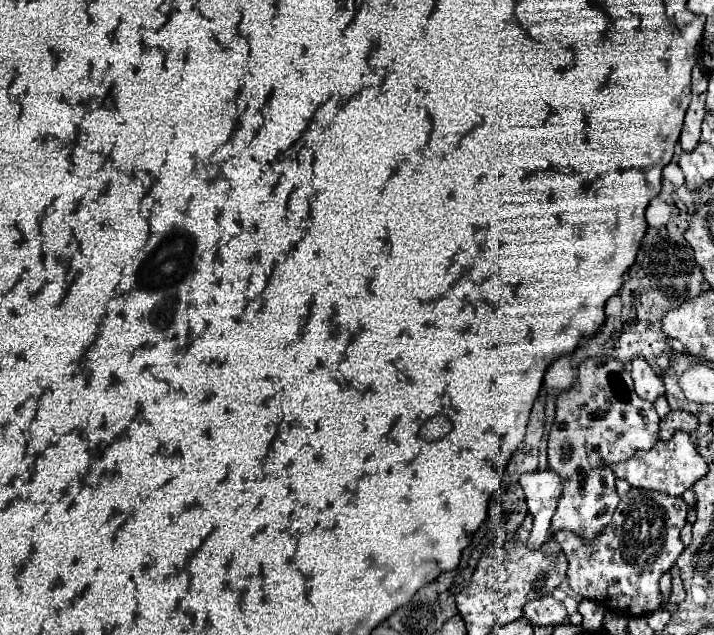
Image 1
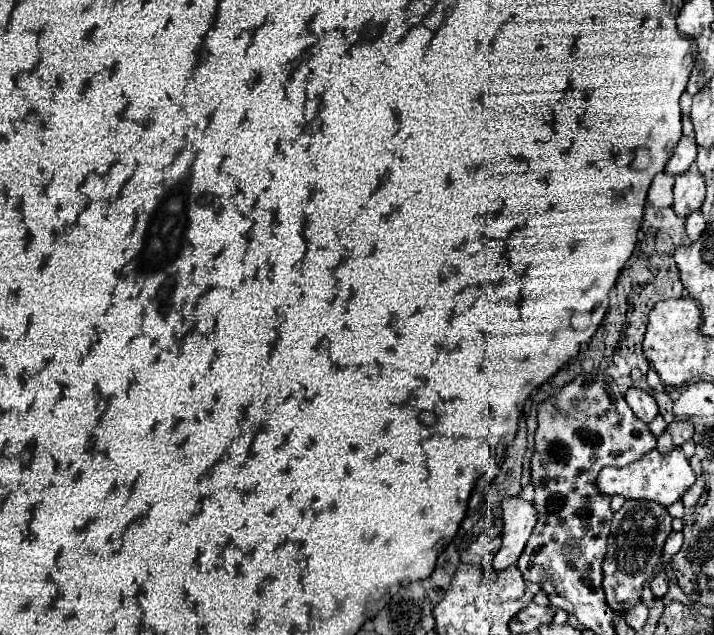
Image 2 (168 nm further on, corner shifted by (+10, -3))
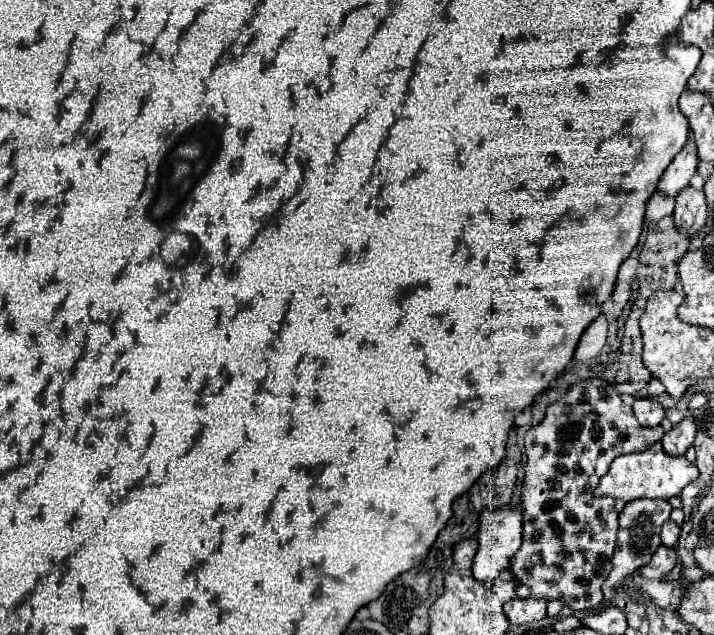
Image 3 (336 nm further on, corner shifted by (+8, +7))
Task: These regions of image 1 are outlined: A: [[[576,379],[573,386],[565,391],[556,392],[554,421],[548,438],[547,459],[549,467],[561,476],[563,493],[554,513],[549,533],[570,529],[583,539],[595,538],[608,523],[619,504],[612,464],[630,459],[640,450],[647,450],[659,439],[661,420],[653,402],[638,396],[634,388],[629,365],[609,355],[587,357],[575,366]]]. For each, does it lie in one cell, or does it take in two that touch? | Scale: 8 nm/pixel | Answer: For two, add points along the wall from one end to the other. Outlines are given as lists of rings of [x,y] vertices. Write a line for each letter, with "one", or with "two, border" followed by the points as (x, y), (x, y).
A: one

